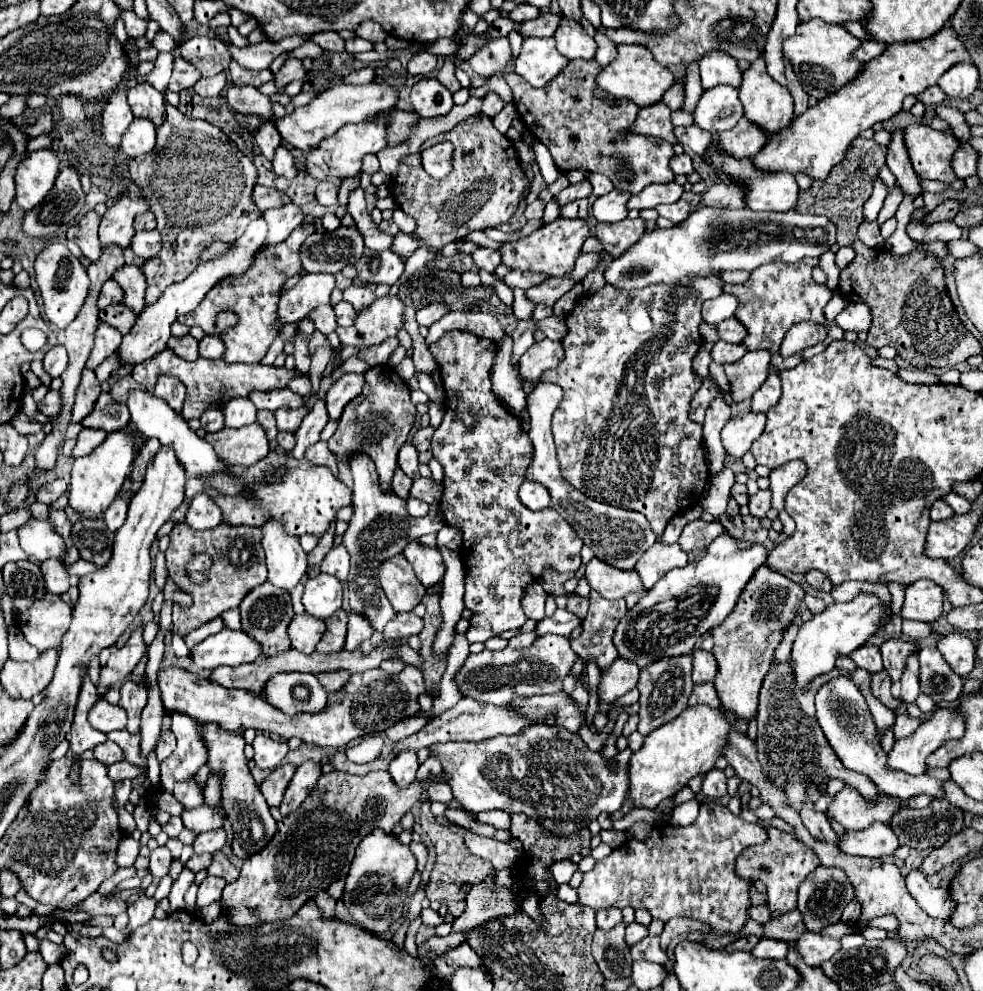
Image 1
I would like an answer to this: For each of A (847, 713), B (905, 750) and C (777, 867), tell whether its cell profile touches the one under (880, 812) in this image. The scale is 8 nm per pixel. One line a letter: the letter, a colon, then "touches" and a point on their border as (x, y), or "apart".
A: touches (892, 797)
B: apart
C: apart

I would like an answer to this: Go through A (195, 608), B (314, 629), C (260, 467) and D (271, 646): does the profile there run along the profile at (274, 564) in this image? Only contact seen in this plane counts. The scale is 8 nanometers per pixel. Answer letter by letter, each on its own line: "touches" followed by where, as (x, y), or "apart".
A: touches (264, 554)
B: apart
C: touches (280, 526)
D: touches (277, 586)

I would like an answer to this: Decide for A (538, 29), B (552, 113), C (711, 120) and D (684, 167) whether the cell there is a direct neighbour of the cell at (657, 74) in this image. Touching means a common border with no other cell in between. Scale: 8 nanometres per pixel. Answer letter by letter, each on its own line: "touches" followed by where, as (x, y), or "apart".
A: apart
B: touches (611, 94)
C: apart
D: apart

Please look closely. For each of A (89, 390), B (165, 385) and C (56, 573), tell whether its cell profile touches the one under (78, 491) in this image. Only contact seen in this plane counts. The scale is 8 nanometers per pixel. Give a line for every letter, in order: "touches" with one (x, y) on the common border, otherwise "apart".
A: apart
B: apart
C: apart

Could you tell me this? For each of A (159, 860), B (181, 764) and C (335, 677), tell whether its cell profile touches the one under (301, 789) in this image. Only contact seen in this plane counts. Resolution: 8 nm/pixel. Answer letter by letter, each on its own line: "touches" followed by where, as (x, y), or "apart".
A: apart
B: apart
C: apart

